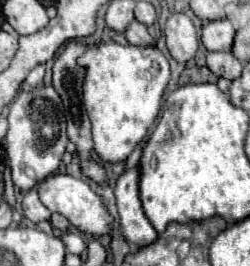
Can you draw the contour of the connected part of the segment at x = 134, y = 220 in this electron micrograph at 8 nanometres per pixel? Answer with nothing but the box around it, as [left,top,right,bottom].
[114,168,158,246]

